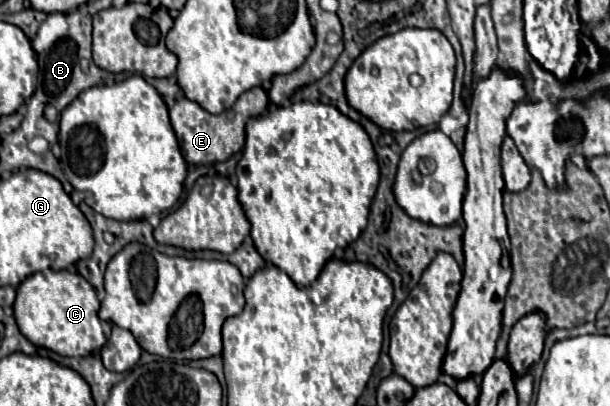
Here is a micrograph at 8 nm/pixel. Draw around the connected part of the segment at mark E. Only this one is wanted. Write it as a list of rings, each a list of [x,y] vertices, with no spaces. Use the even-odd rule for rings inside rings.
[[[253,87],[253,89],[245,91],[243,95],[239,95],[239,99],[233,103],[231,109],[227,109],[219,115],[207,113],[199,103],[195,103],[187,97],[177,99],[177,103],[169,109],[169,117],[171,117],[171,125],[175,129],[175,135],[177,135],[185,161],[193,163],[193,165],[217,163],[217,161],[225,161],[233,153],[241,151],[241,147],[245,145],[247,119],[263,115],[267,111],[267,105],[269,105],[269,97],[261,87]]]

